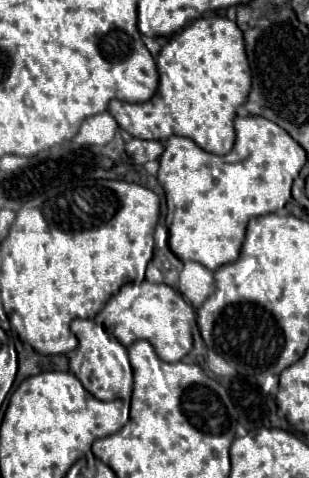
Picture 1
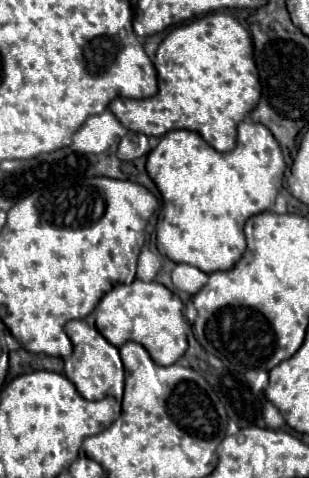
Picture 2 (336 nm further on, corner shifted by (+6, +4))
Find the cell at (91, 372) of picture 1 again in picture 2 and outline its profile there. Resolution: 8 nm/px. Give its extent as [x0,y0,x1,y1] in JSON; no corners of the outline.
[64,311,125,402]

